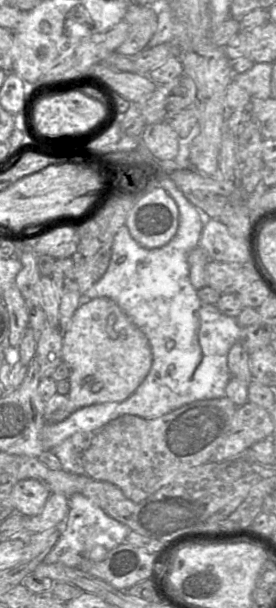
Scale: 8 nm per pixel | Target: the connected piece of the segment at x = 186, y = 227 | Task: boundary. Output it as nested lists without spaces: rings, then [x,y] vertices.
[[[163,179],[155,188],[163,188],[176,202],[179,211],[179,227],[174,238],[165,246],[147,249],[138,244],[130,235],[126,226],[121,227],[113,242],[110,264],[102,276],[86,293],[86,299],[109,298],[146,335],[153,354],[151,369],[137,390],[122,402],[110,402],[87,406],[71,413],[64,421],[46,422],[41,440],[44,451],[53,452],[61,462],[61,469],[73,474],[85,474],[81,464],[80,447],[70,452],[64,442],[76,433],[92,433],[102,430],[110,422],[126,416],[138,416],[144,419],[156,419],[187,404],[225,397],[225,390],[232,374],[228,368],[228,353],[238,343],[241,326],[235,318],[222,314],[215,305],[204,303],[189,278],[188,254],[200,245],[205,224],[211,220],[207,214],[198,210],[182,193],[172,179]]]

